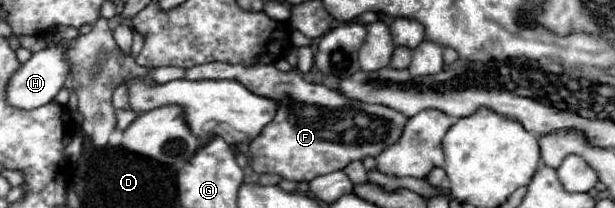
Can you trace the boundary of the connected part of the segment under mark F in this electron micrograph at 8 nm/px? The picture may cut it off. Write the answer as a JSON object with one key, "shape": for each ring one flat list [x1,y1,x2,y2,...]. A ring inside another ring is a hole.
{"shape":[[211,61,193,65,185,71,187,81,203,81,203,75,209,75,209,79,215,81,235,79,247,89,253,89,253,93,281,101,277,117,261,131,259,137,249,143,249,161,255,173,273,173,295,183,339,171,349,161,377,157,377,153,401,137,407,123,407,117,395,109,361,103,325,85,307,83,297,71,281,71,275,67,275,63,233,65]]}

